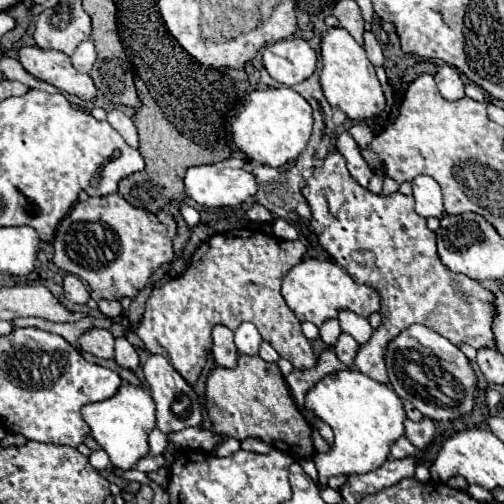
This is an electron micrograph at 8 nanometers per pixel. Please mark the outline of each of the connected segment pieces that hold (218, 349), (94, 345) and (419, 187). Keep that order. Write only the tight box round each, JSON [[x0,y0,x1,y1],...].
[[213,325,237,367],[77,329,115,359],[411,175,443,217]]

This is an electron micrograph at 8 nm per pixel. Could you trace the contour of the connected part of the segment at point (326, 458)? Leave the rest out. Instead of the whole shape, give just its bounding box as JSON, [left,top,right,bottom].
[301,369,405,487]

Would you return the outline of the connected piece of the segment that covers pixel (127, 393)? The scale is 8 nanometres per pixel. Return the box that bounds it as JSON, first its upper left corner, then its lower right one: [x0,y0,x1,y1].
[81,383,155,469]

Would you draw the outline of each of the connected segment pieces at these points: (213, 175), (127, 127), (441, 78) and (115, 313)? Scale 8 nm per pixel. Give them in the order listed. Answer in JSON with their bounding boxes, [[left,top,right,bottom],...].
[[185,165,257,207],[107,109,139,147],[435,65,465,101],[99,299,123,317]]

